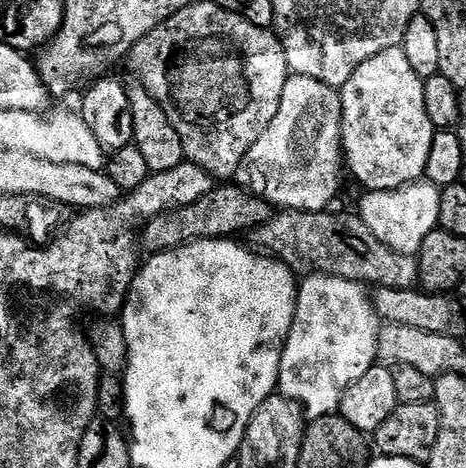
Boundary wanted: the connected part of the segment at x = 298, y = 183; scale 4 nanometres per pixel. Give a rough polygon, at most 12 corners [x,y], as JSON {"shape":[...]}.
{"shape":[[288,76],[232,182],[276,210],[329,206],[345,179],[332,89]]}

